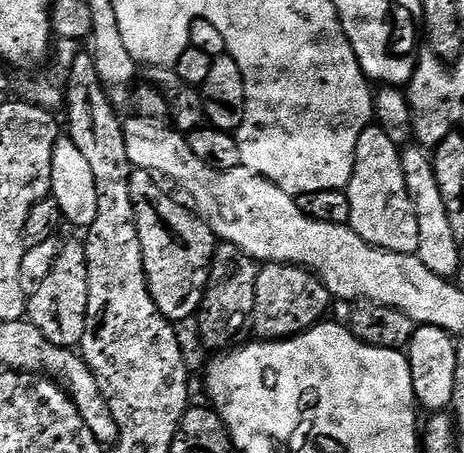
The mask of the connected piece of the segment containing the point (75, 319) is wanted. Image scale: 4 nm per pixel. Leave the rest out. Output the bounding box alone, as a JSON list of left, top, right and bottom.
[26,241,89,348]

